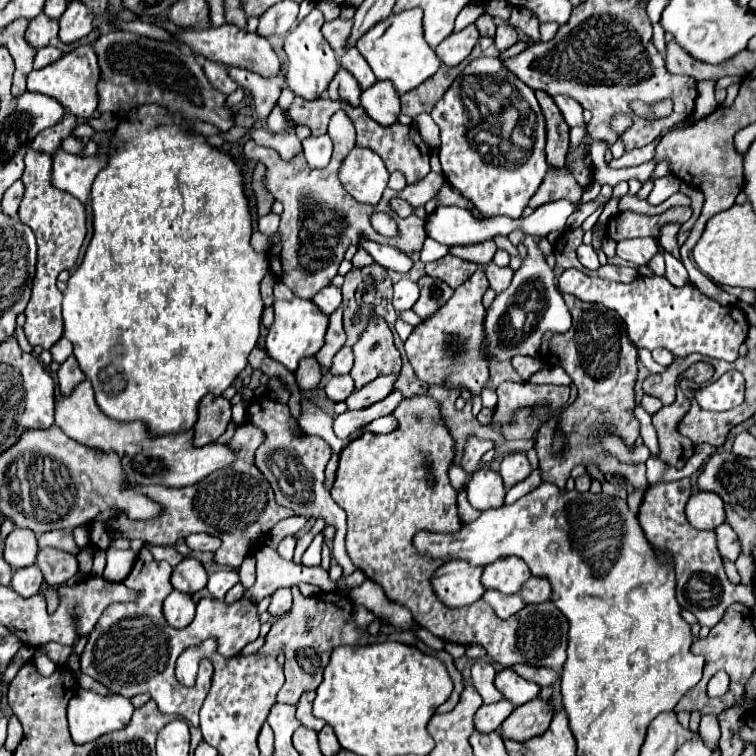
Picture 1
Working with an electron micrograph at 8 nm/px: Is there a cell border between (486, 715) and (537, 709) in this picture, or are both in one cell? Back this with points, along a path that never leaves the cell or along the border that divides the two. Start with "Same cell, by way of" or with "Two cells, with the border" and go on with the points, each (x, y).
Two cells, with the border (500, 731), (501, 724), (503, 724), (503, 722), (513, 713), (513, 710), (516, 707)

